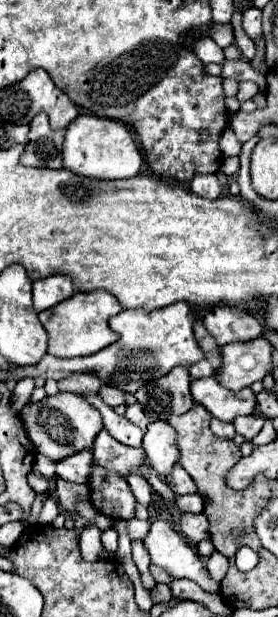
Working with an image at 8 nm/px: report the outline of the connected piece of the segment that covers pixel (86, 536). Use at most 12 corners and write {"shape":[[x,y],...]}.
{"shape":[[97,526],[81,532],[79,548],[85,560],[99,560],[101,534]]}

